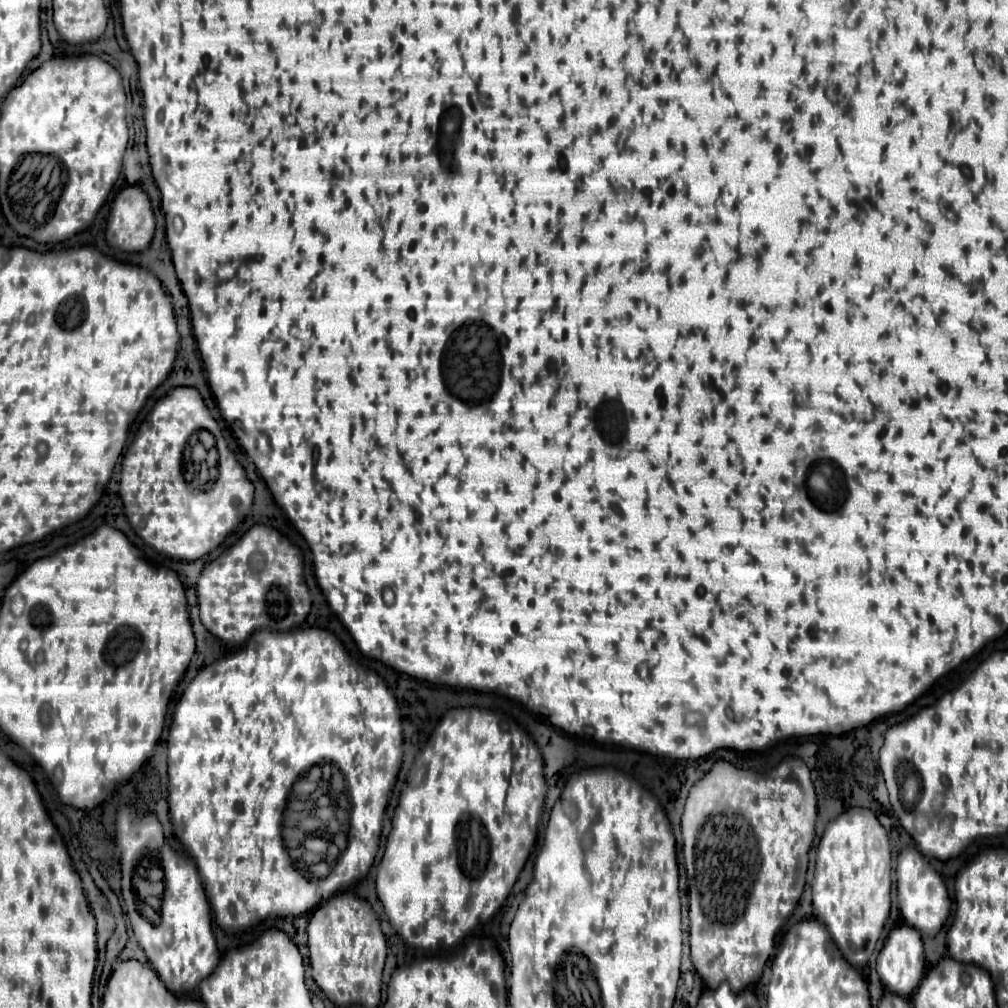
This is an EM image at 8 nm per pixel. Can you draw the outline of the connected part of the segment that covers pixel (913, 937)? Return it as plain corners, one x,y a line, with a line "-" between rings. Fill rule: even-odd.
902,923
902,925
892,927
892,931
888,933
888,939
884,941
884,947
876,959
876,971
888,991
894,991
904,997
912,995
912,991
916,989
916,985
920,983
920,979
926,971
922,937
920,937
920,933
916,933
916,929
912,929
912,925

